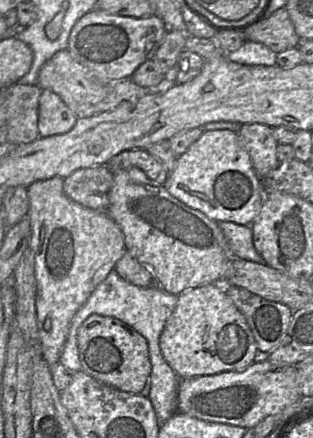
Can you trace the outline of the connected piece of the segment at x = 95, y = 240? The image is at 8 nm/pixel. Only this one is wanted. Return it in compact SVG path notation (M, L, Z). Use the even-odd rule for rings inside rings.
M52 177L32 183L27 188L32 233L29 248L34 255L37 283L36 315L42 355L48 365L59 362L66 342L71 320L85 304L95 288L114 270L125 254L124 235L117 223L105 210L93 210L70 199L63 190L64 179Z

